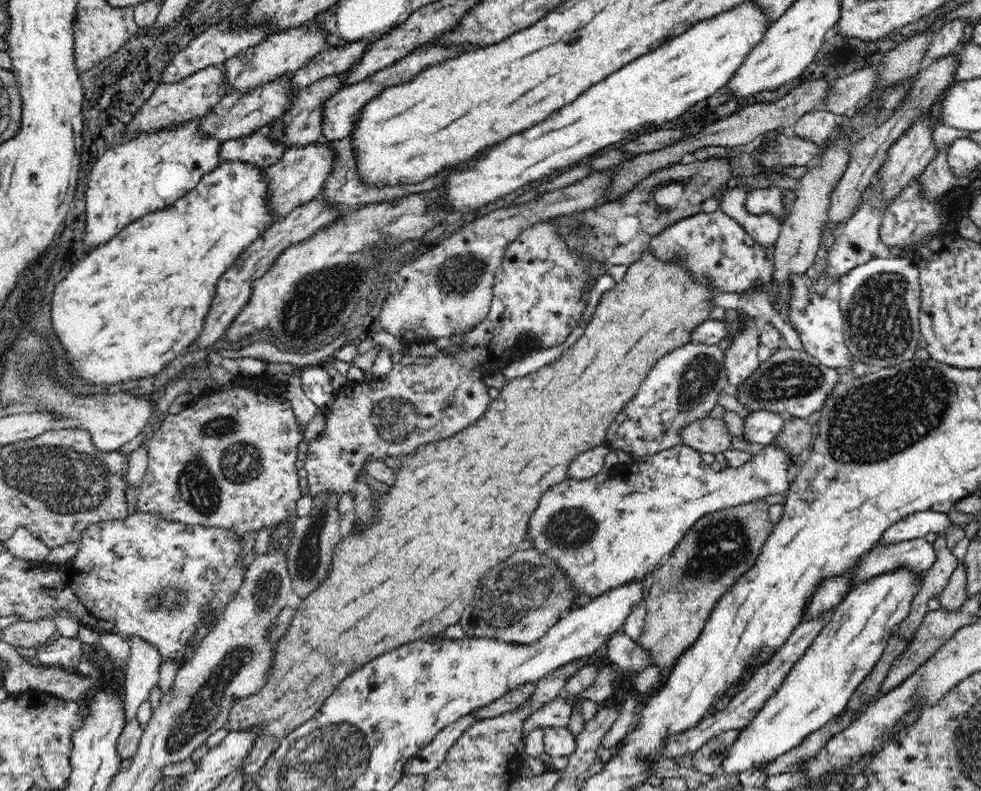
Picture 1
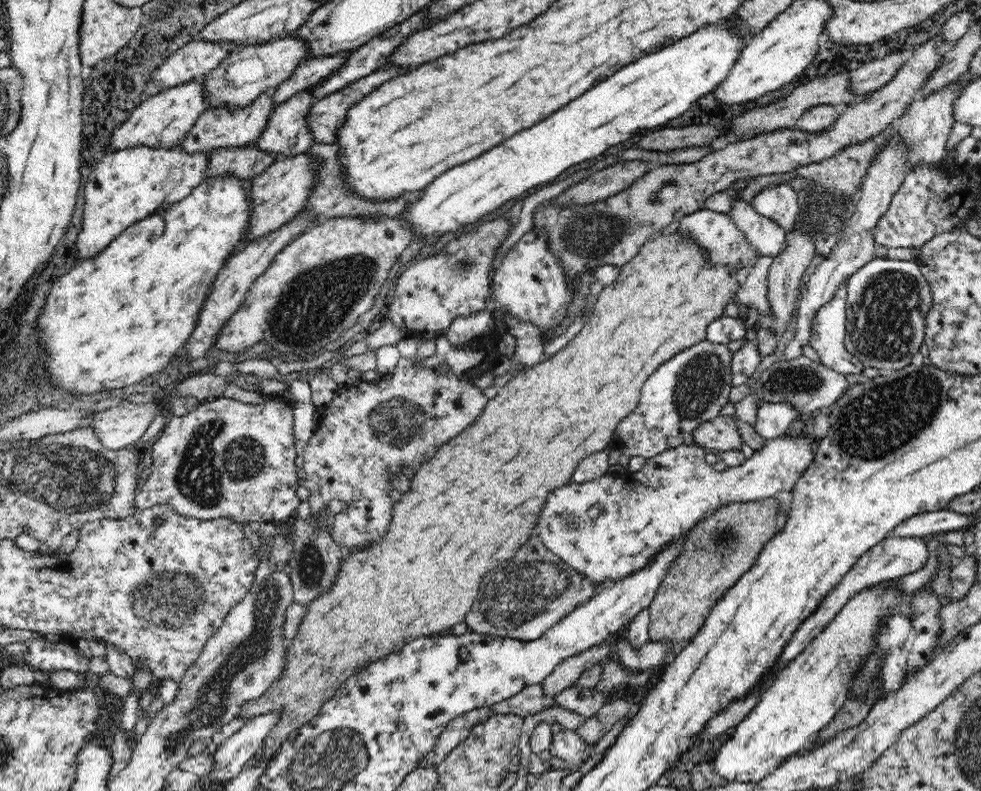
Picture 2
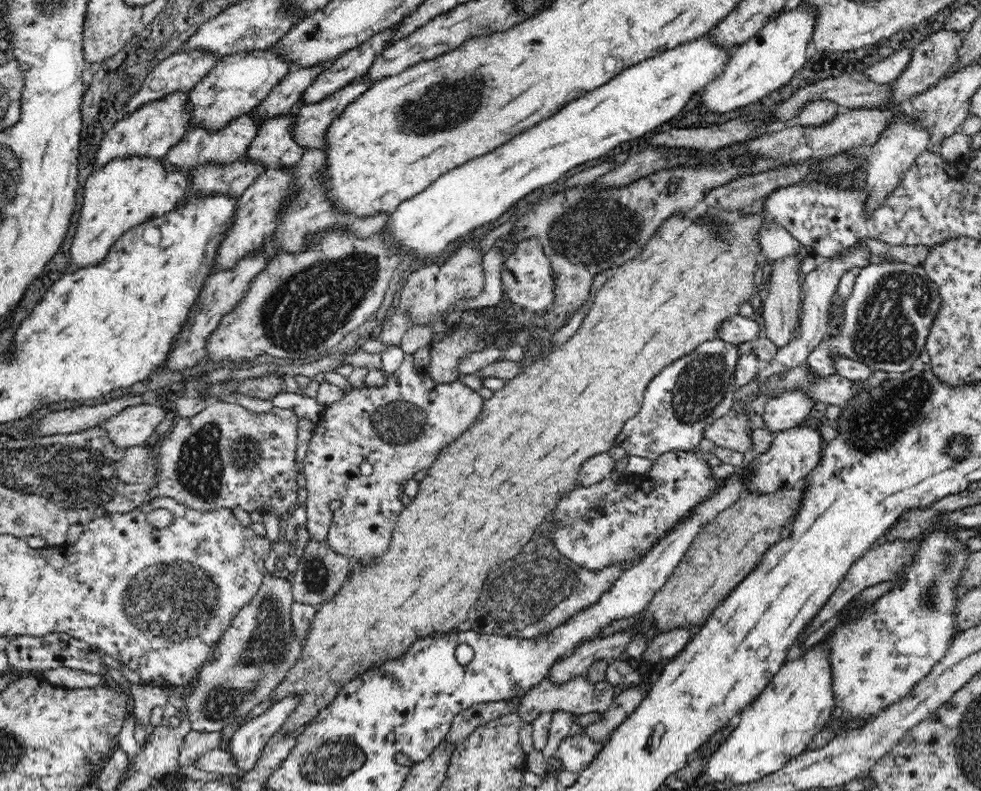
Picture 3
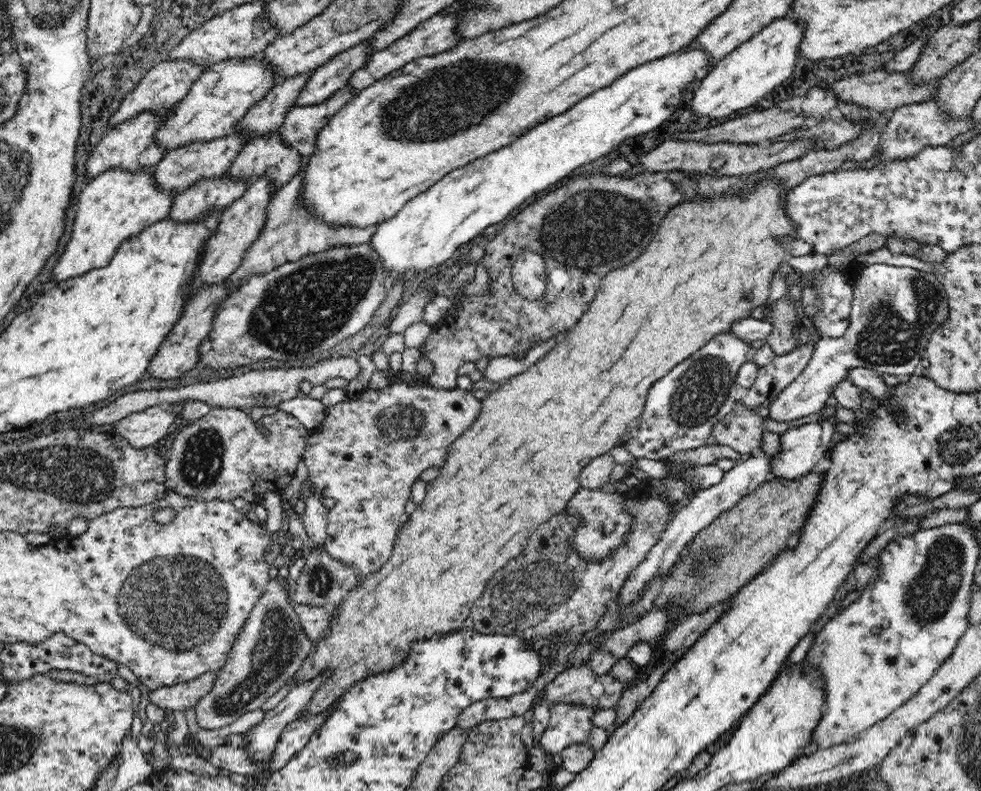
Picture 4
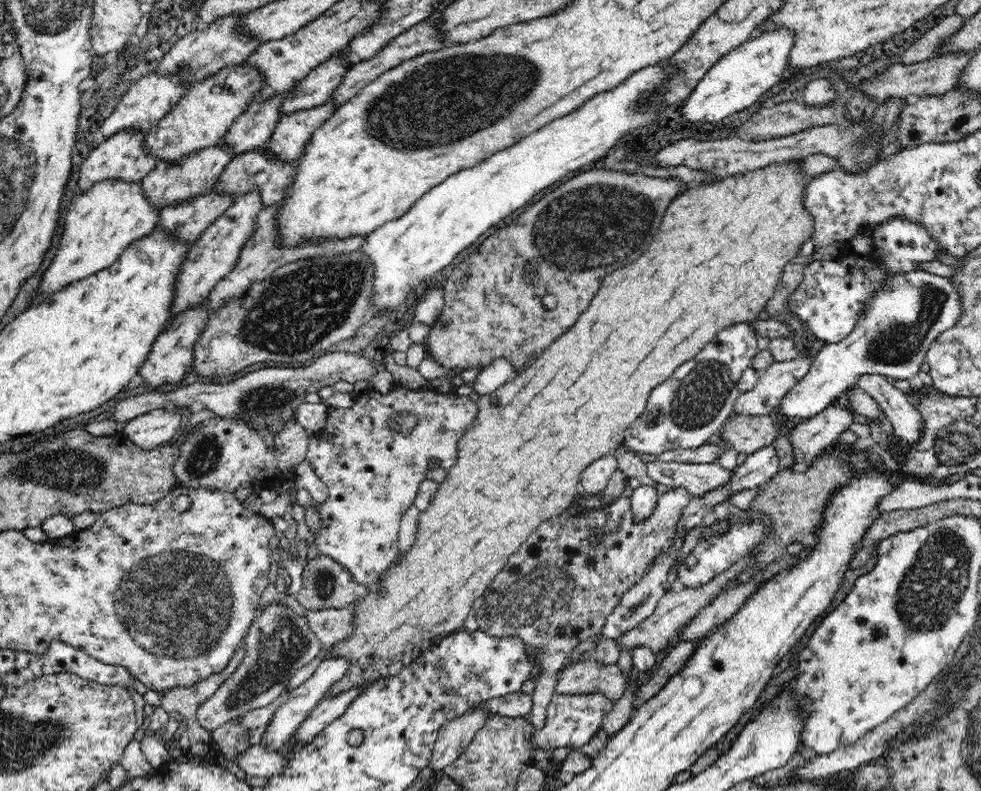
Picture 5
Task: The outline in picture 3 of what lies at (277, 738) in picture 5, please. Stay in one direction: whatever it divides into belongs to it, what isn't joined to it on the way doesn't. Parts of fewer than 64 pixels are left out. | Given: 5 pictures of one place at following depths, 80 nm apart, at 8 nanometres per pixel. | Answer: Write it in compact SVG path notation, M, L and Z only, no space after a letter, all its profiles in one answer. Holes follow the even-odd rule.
M288 694L270 710L244 723L231 737L230 752L243 773L252 770L265 751L268 741L283 728L292 711L301 701L299 694Z

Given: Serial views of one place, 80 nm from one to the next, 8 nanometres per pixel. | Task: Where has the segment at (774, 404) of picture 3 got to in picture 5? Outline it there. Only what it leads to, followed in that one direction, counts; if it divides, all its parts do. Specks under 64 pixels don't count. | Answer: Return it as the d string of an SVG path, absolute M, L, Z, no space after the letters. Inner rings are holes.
M928 271L898 273L875 294L854 332L838 344L824 345L806 378L796 383L781 400L779 412L791 418L812 418L838 400L842 392L856 386L866 374L876 374L889 380L916 377L921 372L930 345L942 332L954 328L964 314L964 297L955 282Z

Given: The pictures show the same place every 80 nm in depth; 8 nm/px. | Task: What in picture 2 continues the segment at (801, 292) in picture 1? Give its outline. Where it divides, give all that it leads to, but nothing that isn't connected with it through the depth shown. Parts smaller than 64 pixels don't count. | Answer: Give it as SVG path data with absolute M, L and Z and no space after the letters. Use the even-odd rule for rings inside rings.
M842 282L836 297L816 314L816 334L810 345L820 355L822 364L842 375L863 376L865 367L852 356L843 343L845 340L846 282Z

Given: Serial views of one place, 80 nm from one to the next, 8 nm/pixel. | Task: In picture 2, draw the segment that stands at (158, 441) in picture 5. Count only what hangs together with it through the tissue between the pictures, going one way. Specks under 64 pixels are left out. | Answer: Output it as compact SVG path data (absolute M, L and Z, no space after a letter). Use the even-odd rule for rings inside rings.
M125 399L115 408L98 411L90 420L96 434L100 436L100 443L110 450L121 450L130 446L137 446L141 438L146 434L152 421L162 411L159 406L153 403L135 404Z

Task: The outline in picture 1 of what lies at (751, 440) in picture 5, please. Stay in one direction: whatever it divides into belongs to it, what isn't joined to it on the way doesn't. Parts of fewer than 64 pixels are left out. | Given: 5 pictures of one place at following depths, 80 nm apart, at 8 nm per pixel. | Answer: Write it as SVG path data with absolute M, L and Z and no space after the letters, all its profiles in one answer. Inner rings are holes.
M706 417L683 428L684 445L702 454L718 454L733 449L732 433L723 419Z

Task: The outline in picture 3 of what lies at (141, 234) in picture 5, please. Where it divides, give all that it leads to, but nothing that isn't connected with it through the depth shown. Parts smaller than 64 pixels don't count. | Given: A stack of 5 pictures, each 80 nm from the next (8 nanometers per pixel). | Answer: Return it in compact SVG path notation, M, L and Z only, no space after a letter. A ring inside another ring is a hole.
M120 157L94 170L83 189L82 207L68 256L68 272L100 264L125 232L176 210L184 199L191 178L186 171L166 171L162 159L148 157Z

